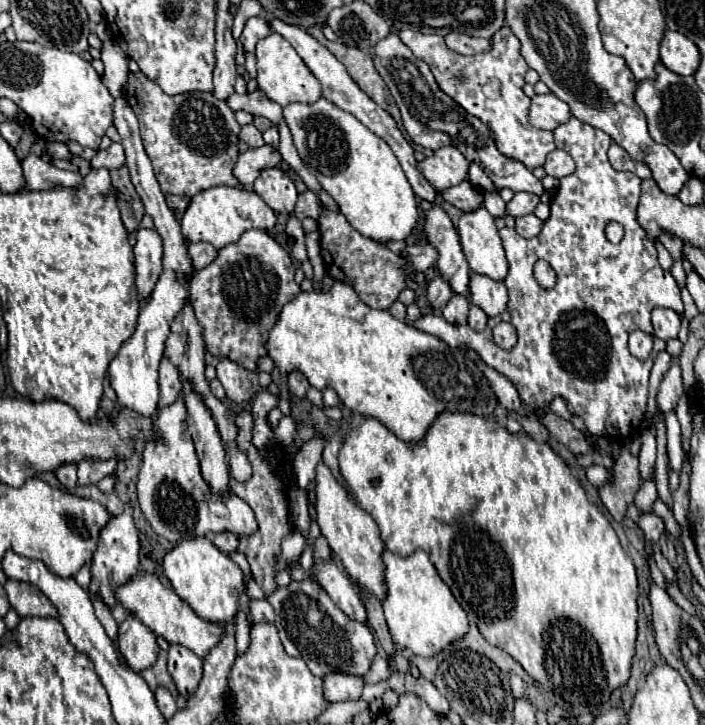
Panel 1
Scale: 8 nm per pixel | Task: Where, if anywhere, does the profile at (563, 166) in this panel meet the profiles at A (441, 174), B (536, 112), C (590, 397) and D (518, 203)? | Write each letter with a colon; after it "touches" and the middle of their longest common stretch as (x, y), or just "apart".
A: apart
B: apart
C: touches (573, 160)
D: apart

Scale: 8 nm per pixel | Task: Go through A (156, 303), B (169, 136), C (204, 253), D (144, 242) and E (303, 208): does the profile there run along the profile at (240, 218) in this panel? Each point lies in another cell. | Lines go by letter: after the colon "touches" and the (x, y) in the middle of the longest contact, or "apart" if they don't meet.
A: touches (181, 231)
B: touches (218, 185)
C: touches (207, 242)
D: apart
E: apart

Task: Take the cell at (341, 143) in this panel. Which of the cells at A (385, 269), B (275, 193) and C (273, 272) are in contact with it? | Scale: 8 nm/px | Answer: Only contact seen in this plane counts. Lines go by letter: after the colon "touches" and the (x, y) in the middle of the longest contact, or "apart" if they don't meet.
A: touches (356, 229)
B: apart
C: apart

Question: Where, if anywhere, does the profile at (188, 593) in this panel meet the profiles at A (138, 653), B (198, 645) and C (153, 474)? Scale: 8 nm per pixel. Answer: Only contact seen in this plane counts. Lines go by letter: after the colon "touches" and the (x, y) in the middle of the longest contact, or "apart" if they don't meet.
A: apart
B: touches (191, 607)
C: touches (189, 538)

